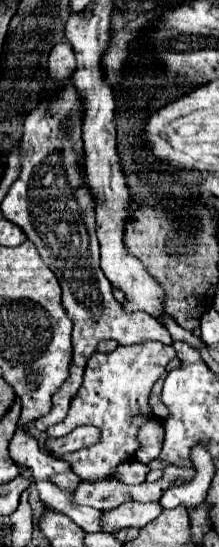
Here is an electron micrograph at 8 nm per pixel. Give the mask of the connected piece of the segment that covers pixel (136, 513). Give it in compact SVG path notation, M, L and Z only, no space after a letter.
M122 503L114 511L104 513L104 531L118 531L122 527L144 527L146 523L154 521L164 509L156 503Z

